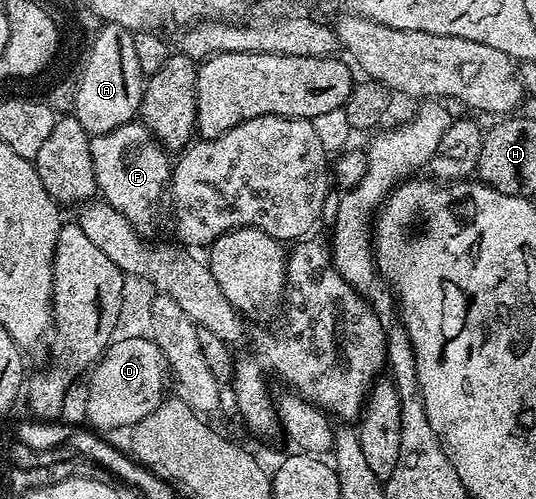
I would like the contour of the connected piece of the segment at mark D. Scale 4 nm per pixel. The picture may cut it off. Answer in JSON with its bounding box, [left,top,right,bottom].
[86,335,169,431]

